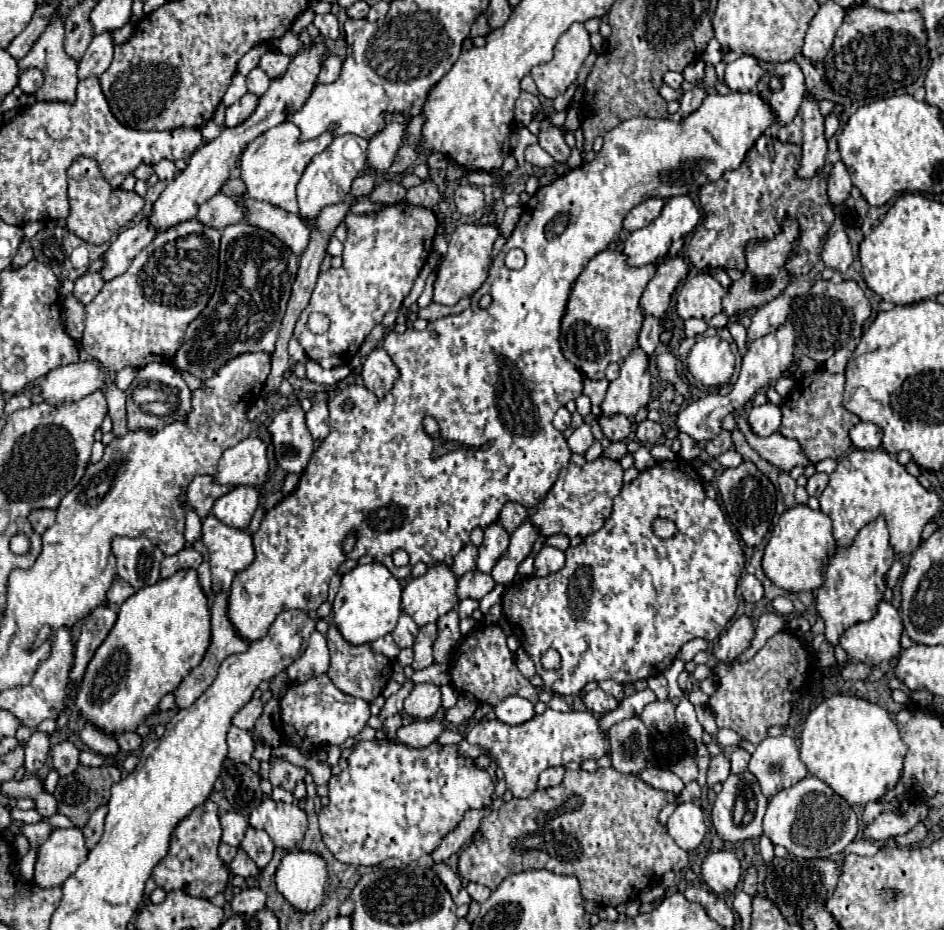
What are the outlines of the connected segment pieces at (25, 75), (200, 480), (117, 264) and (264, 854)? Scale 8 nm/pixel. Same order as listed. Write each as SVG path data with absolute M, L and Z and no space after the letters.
M28 68L28 70L22 72L18 86L20 86L22 92L26 92L26 94L36 94L36 90L38 90L42 84L44 84L44 74L42 74L42 70L38 70L38 68Z
M196 476L190 482L186 494L188 494L188 502L196 510L196 514L200 518L206 518L210 514L214 502L230 490L232 490L232 486L224 486L224 490L222 490L222 486L214 482L214 476Z
M144 218L136 226L130 226L118 234L118 238L110 244L110 248L104 254L104 268L100 268L100 274L104 280L112 280L128 270L132 260L140 250L144 250L158 230L148 230L148 220Z
M248 828L248 832L244 834L244 840L240 842L240 848L256 862L260 870L270 862L274 852L274 844L270 836L264 830L256 830L256 828Z

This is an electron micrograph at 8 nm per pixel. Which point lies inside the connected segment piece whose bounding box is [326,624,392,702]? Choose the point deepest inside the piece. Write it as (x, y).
(356, 670)

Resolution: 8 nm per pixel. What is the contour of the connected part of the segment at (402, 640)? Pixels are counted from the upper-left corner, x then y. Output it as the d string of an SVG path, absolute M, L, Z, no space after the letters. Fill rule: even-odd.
M402 612L398 624L396 624L394 632L392 632L394 642L398 644L398 648L412 648L416 634L418 634L418 626L416 626L416 622L414 622L408 614Z

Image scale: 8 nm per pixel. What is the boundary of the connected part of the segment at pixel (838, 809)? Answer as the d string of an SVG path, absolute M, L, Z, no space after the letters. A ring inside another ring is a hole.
M806 776L770 800L764 816L764 834L772 840L772 844L784 846L796 858L830 858L840 854L856 838L858 818L852 806L842 800L828 784L816 776Z

